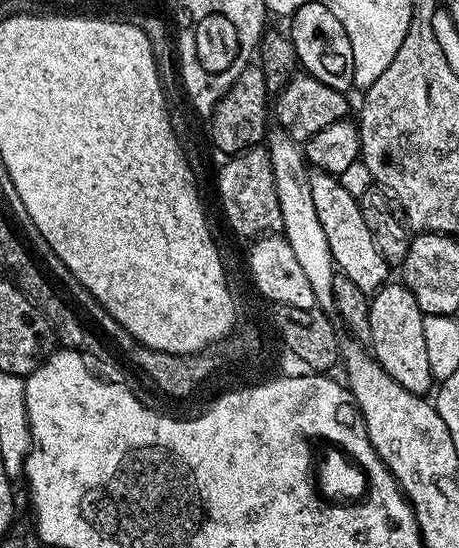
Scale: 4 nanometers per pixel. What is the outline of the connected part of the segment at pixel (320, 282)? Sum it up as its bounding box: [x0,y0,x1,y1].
[267,129,335,313]

